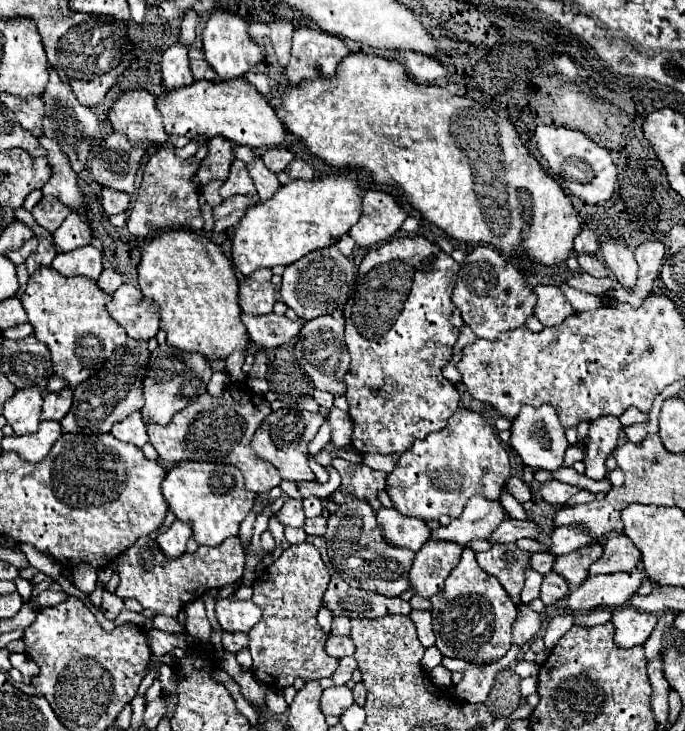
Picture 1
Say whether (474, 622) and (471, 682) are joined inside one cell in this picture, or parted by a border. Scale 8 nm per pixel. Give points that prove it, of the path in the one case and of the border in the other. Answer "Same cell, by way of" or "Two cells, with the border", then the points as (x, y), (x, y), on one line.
Two cells, with the border (444, 657), (459, 658), (474, 664), (489, 664), (491, 661), (498, 661), (500, 658), (503, 658), (513, 644)

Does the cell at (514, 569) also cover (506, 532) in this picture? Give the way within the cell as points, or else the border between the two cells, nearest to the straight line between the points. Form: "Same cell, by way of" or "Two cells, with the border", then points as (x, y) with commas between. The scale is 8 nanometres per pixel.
Two cells, with the border (492, 544), (505, 544), (510, 542), (516, 543)

